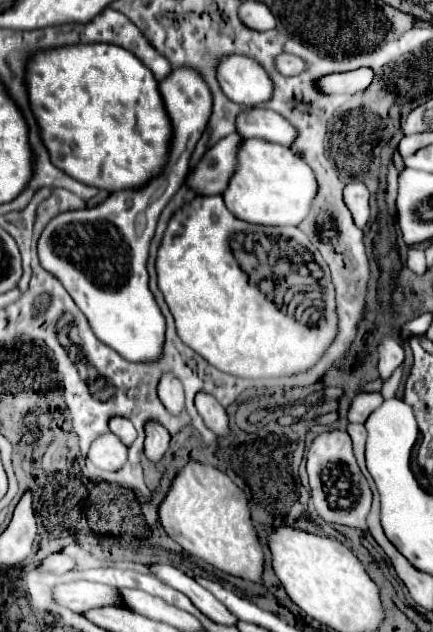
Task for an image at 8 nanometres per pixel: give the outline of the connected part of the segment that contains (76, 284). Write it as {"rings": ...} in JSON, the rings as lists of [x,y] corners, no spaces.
{"rings":[[[176,67],[162,79],[160,93],[172,119],[174,139],[166,173],[142,191],[120,191],[104,203],[54,217],[38,241],[42,267],[56,275],[86,315],[94,335],[126,361],[154,363],[164,355],[166,319],[148,287],[148,251],[156,221],[190,173],[192,151],[212,117],[212,91],[192,67]]]}

